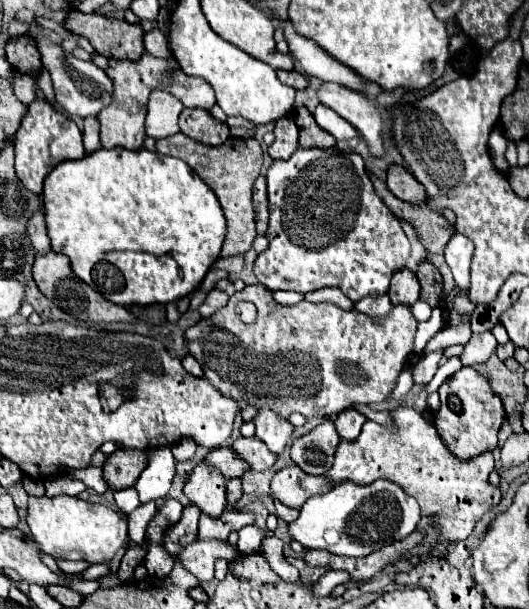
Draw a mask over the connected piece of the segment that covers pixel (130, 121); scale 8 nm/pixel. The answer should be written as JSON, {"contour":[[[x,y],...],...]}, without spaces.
{"contour":[[[143,52],[139,60],[115,60],[109,58],[109,68],[105,70],[109,78],[113,80],[113,100],[111,106],[105,106],[97,118],[101,122],[101,146],[103,148],[127,148],[127,150],[141,150],[145,140],[145,114],[147,114],[147,102],[149,94],[153,90],[167,90],[171,92],[185,108],[203,108],[211,110],[215,104],[215,94],[211,86],[201,80],[183,74],[179,68],[171,68],[167,58],[155,58],[149,52]]]}

